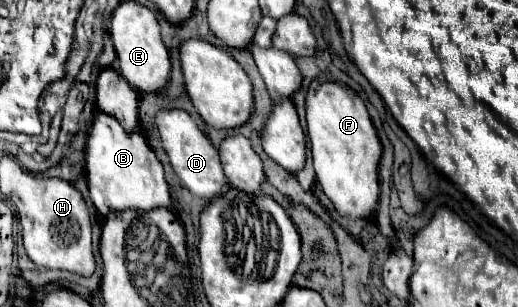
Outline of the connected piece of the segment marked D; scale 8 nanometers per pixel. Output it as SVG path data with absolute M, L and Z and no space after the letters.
M160 111L156 117L158 129L160 129L160 139L162 145L170 157L170 165L174 169L174 173L178 175L180 183L196 197L202 199L214 199L218 195L222 195L224 187L228 185L226 175L222 171L220 165L220 157L216 147L210 143L210 139L200 131L200 127L192 121L192 117L186 111Z

